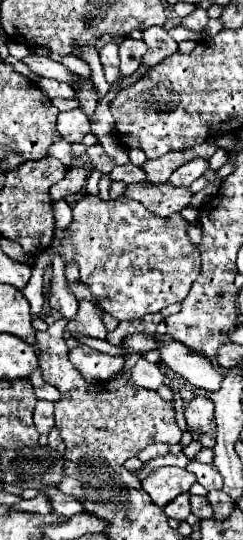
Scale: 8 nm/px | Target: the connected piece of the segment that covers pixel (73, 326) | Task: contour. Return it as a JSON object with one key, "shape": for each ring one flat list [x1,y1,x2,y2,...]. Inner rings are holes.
{"shape":[[88,300,80,302,80,310,78,310,76,318,72,318,68,322,68,332,70,332,70,338,68,338,70,348,76,348,82,344,80,340,74,338,74,334,84,334,84,336,98,338,98,340,106,340,106,334,108,334,104,324,102,324,100,310]]}

